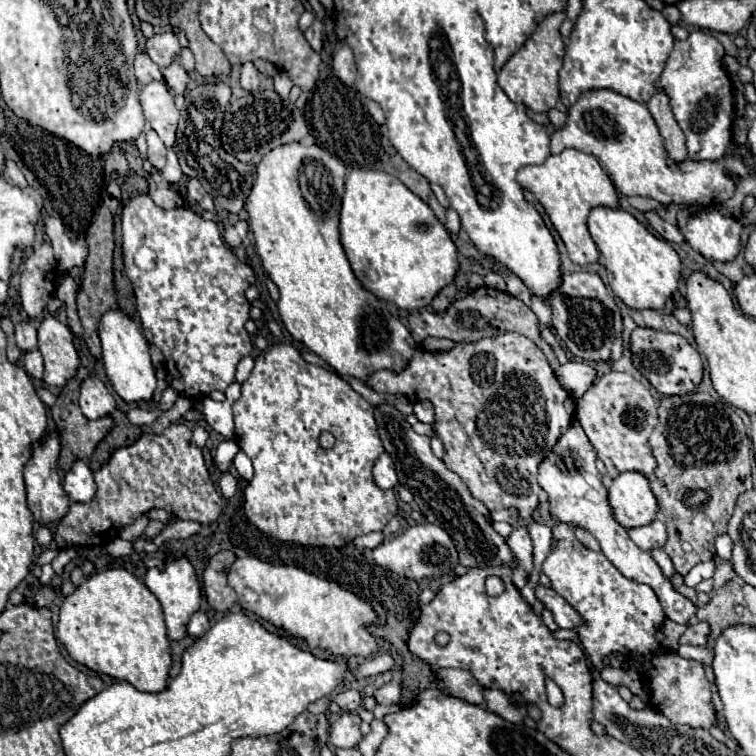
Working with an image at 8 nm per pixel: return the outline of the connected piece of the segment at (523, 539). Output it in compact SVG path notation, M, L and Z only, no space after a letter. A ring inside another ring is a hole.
M517 526L505 540L517 558L513 584L521 590L527 584L531 568L533 568L533 544L531 544L531 538L529 538L529 532L525 526Z

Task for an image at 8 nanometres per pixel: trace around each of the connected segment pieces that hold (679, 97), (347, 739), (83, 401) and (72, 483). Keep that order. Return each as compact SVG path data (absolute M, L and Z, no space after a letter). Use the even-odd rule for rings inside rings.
M693 30L687 40L675 40L667 66L657 80L657 88L671 98L673 114L685 132L687 152L693 160L717 160L731 148L731 80L721 66L725 50L715 36L703 30Z
M343 712L333 724L331 724L331 734L329 734L329 742L335 748L355 748L361 740L361 732L359 732L359 724L361 718L357 714L351 712Z
M91 374L81 382L79 406L89 420L97 420L109 416L115 410L117 402L113 394L107 390L107 386L95 374Z
M75 460L71 470L65 474L63 490L75 502L89 502L95 496L93 472L83 460Z

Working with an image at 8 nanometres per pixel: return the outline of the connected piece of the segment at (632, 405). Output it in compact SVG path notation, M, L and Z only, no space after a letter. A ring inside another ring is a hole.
M609 372L593 384L581 398L577 420L591 440L597 456L607 468L607 478L617 478L621 472L637 470L647 478L653 476L657 462L651 456L649 436L657 424L657 400L633 376L623 372Z

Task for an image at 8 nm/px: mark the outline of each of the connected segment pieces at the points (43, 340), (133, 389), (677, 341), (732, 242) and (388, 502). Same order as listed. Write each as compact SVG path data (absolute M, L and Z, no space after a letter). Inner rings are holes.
M45 316L39 326L39 350L45 360L43 380L49 386L65 386L81 364L69 326Z
M107 310L99 320L99 338L101 338L101 348L103 348L105 372L115 392L125 402L151 400L153 390L155 390L155 370L151 366L149 344L141 332L139 322L119 310Z
M635 328L631 332L631 358L633 366L651 382L651 386L665 396L689 394L703 378L703 362L699 352L679 334L661 332L653 328Z
M685 206L677 212L679 230L687 244L715 262L731 262L741 250L741 222L719 212L687 214Z
M281 342L267 352L261 352L253 372L241 384L241 398L233 404L236 443L251 458L254 468L253 480L243 492L243 510L249 522L261 532L285 542L335 548L351 544L357 536L383 530L383 526L397 514L397 494L395 490L381 490L371 474L375 460L383 454L371 408L373 406L345 380L305 362L299 350L291 344ZM323 430L335 436L331 450L319 446L319 434Z

